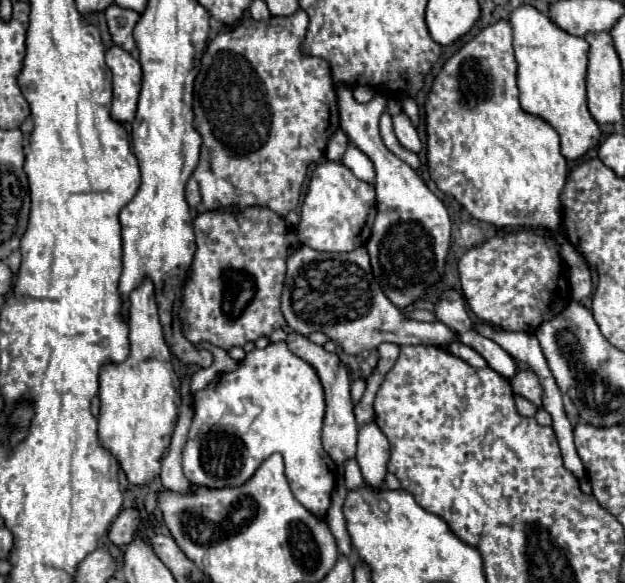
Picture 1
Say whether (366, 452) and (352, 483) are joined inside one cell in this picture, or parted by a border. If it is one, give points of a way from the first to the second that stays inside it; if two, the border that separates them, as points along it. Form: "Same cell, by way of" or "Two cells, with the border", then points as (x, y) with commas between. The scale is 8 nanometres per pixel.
Two cells, with the border (356, 458), (359, 462), (359, 467), (361, 468), (364, 483)

